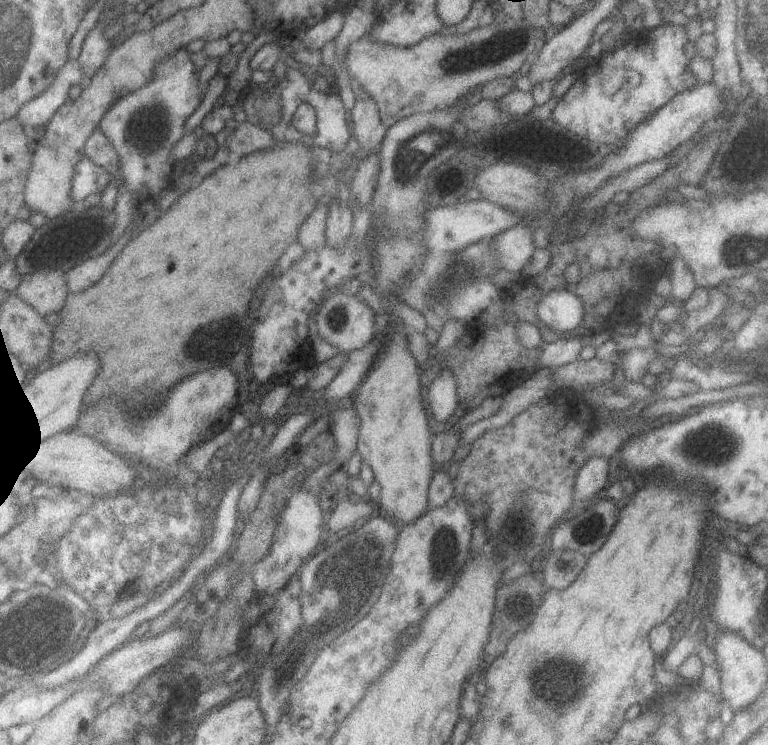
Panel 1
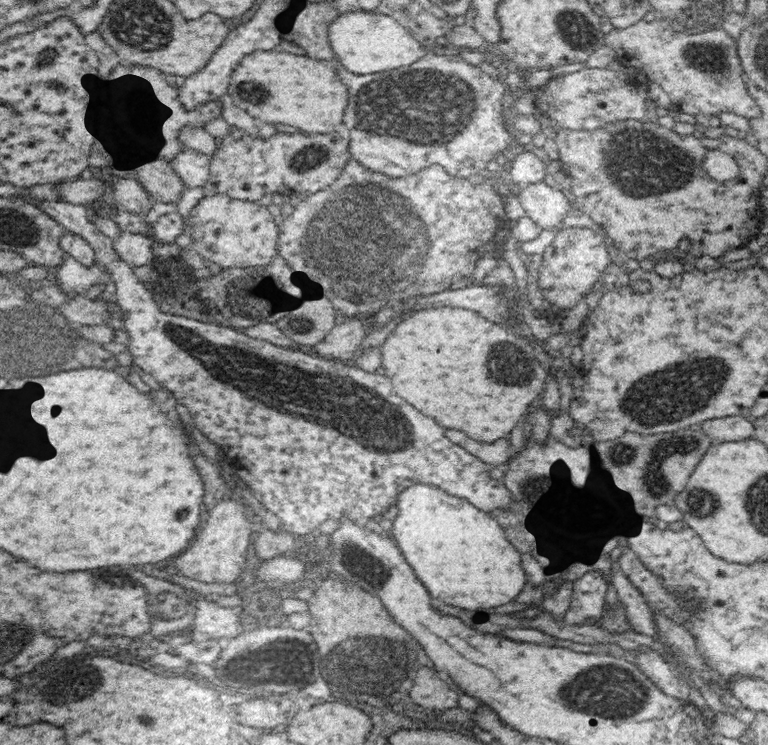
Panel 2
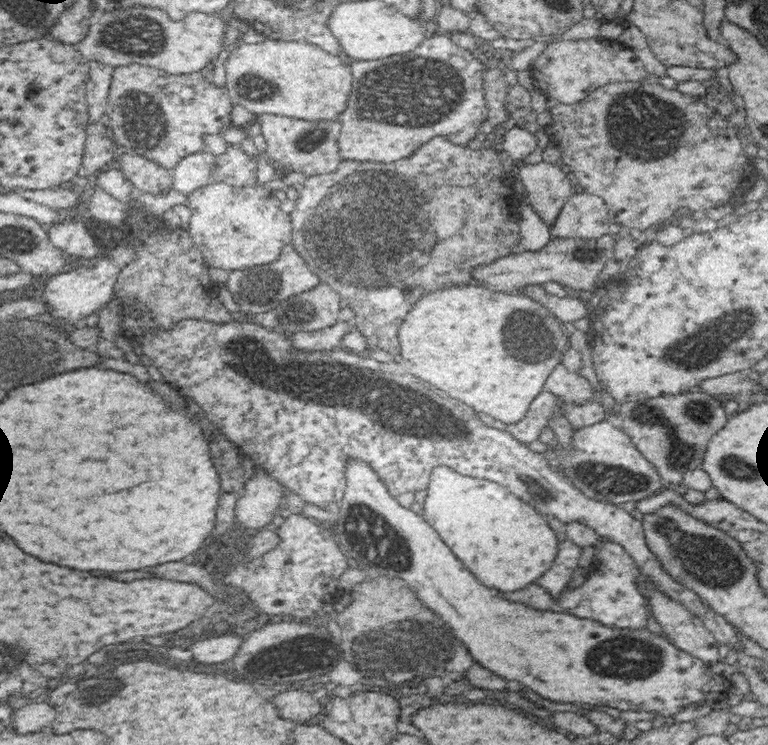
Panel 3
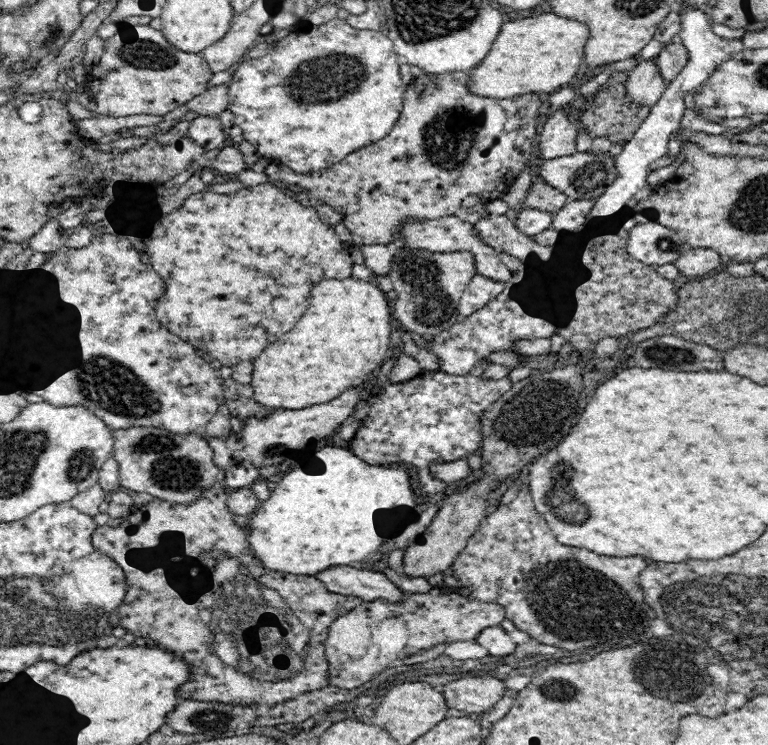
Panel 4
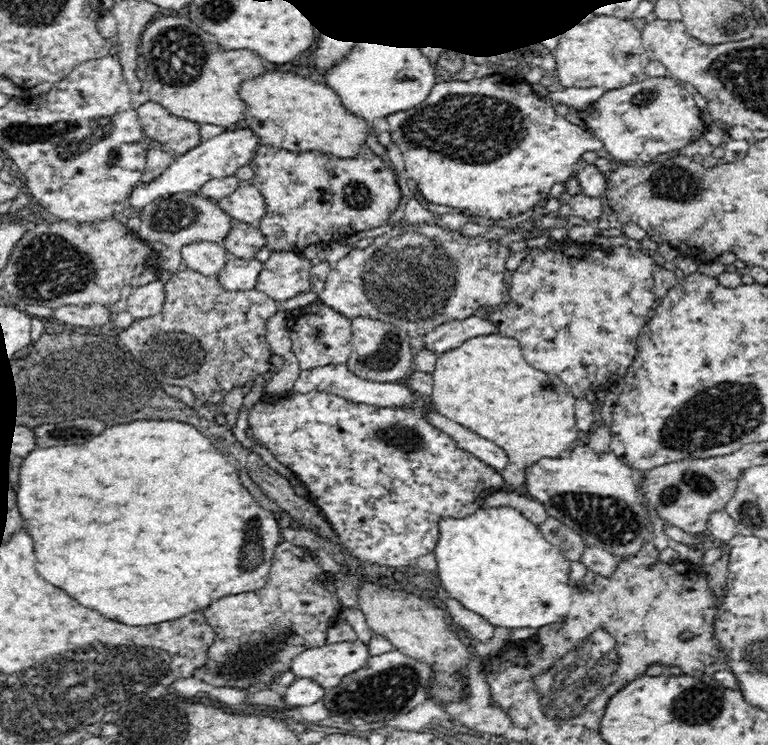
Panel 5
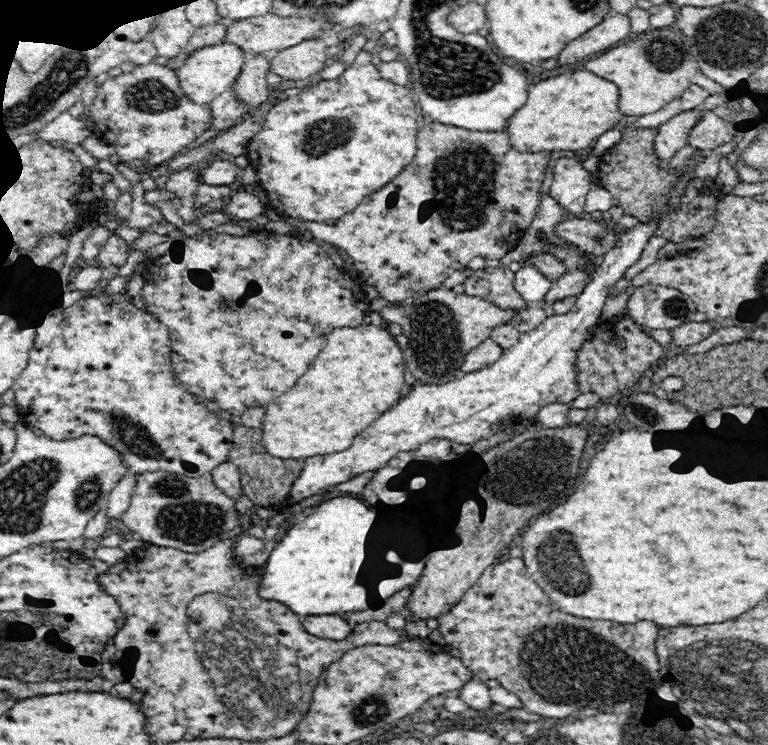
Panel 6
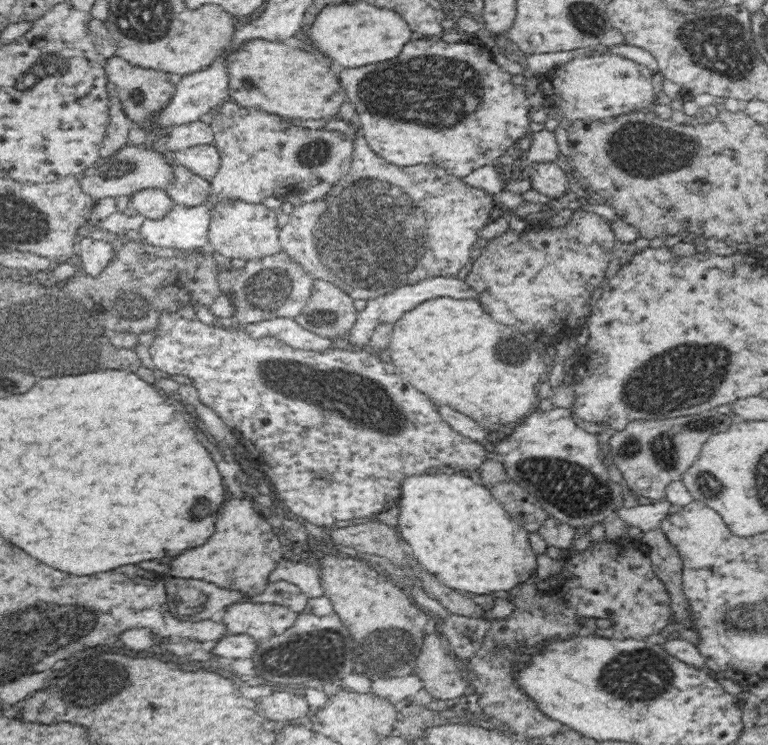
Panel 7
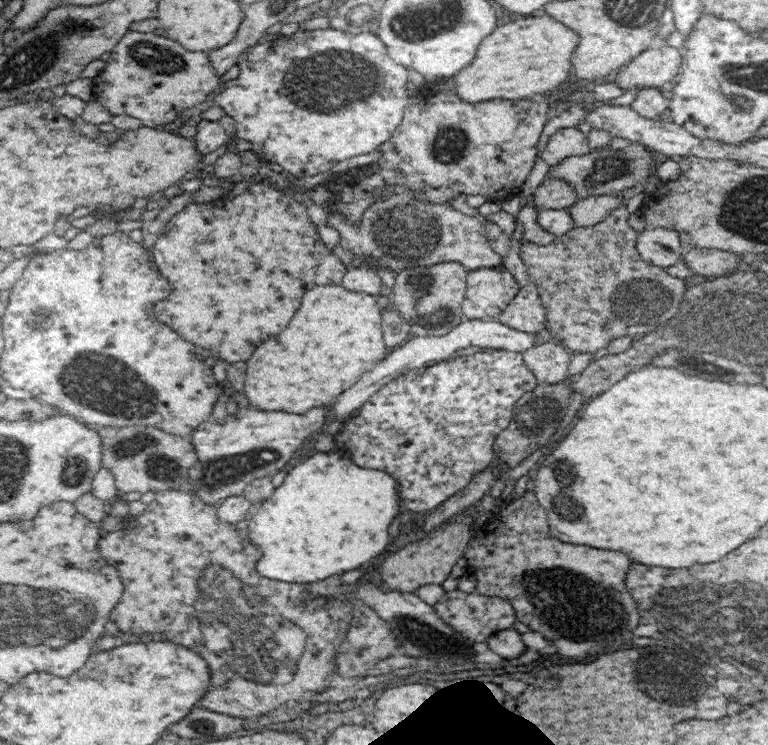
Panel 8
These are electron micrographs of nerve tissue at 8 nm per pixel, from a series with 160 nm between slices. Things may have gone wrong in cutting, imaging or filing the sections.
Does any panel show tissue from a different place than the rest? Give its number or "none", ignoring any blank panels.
1

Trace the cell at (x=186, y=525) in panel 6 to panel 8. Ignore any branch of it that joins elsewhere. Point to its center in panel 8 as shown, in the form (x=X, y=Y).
(x=142, y=459)

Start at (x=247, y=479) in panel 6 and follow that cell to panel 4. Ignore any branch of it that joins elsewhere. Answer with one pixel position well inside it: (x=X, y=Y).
(x=238, y=400)

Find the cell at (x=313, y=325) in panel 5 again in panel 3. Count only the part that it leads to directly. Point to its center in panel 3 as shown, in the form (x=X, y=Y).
(x=258, y=290)

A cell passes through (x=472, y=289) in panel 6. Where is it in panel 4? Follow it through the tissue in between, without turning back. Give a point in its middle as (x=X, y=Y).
(x=597, y=292)

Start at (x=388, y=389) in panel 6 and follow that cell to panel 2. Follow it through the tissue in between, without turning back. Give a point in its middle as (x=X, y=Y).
(x=479, y=379)

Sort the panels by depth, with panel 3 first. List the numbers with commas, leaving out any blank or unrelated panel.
3, 2, 7, 5, 8, 4, 6

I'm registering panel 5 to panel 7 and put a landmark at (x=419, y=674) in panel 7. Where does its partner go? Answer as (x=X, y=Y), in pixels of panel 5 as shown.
(x=475, y=717)

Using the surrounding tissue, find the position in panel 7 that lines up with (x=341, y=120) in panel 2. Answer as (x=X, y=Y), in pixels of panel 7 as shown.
(x=347, y=114)

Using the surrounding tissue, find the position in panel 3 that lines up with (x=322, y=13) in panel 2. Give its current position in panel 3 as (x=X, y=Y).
(x=308, y=0)

